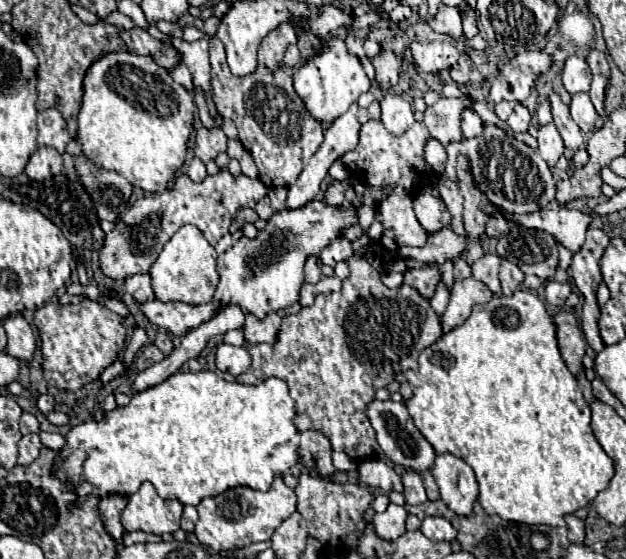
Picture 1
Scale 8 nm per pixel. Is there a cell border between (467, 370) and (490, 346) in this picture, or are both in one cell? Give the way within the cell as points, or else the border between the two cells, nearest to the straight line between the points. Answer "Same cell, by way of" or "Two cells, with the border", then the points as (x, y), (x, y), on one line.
Same cell, by way of (474, 353)

